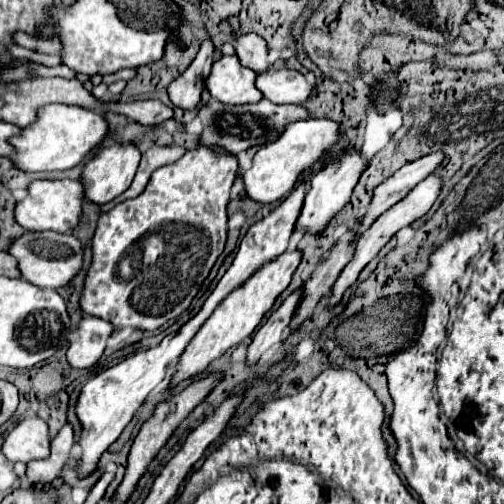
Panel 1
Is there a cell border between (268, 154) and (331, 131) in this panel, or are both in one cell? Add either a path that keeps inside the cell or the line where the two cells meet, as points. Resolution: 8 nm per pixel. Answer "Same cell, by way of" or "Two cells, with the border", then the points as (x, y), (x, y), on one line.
Same cell, by way of (326, 130)

